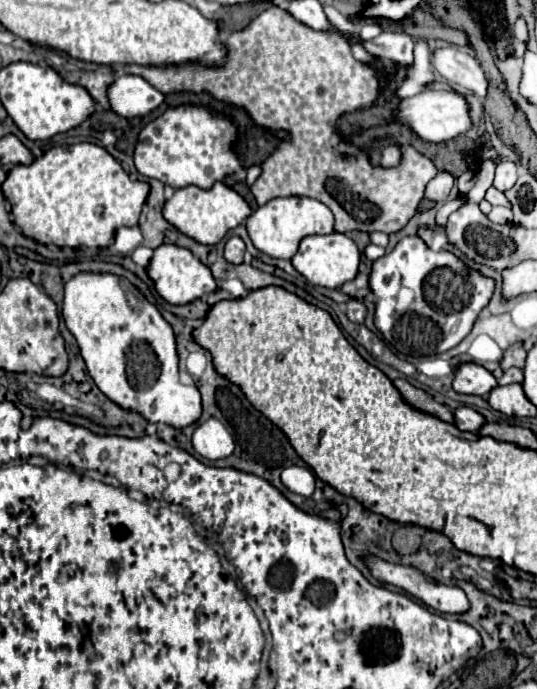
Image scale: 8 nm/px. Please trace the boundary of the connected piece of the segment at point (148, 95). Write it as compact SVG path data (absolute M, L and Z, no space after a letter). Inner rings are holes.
M119 76L109 88L111 108L123 118L143 118L153 112L161 102L163 94L153 88L141 76Z

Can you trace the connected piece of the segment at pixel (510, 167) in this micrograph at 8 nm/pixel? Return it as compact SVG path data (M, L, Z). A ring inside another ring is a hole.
M509 160L497 164L497 170L495 170L495 180L493 180L493 186L501 192L507 192L507 188L511 188L517 180L517 166Z

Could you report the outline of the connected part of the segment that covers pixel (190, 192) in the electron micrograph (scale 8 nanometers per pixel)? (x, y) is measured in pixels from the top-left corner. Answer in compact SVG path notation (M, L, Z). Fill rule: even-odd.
M215 182L209 190L195 188L195 186L179 188L165 202L165 208L163 208L163 216L169 224L173 224L179 232L191 236L201 244L217 244L231 228L239 226L249 214L251 214L251 208L245 202L245 198L223 182Z

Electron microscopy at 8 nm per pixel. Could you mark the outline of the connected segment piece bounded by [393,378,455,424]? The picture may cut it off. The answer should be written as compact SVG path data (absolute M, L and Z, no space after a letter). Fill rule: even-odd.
M397 378L397 380L393 380L393 384L395 384L395 388L401 392L401 396L413 406L413 408L417 408L417 410L421 410L421 412L427 412L427 414L431 414L431 416L437 416L437 418L441 418L441 420L445 420L445 422L455 422L455 416L453 416L453 412L445 406L445 404L439 404L437 400L433 400L425 390L421 390L421 388L415 388L413 384L409 384L405 378Z

